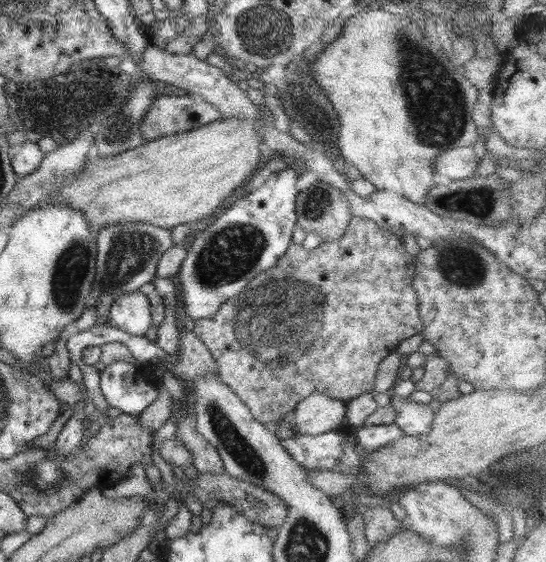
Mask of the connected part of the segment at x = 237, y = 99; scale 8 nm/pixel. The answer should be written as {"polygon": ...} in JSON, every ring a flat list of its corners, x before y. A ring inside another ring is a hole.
{"polygon":[[149,45,142,54,142,61,138,64,146,74,157,81,172,84,180,89,189,92,189,96,197,97,200,100,212,104,221,114,221,119,231,119,231,116,243,121,255,119,258,116,258,107,253,104,251,99,243,91,239,83,234,83,218,67,212,66,207,61,199,60,189,54,172,54]]}

